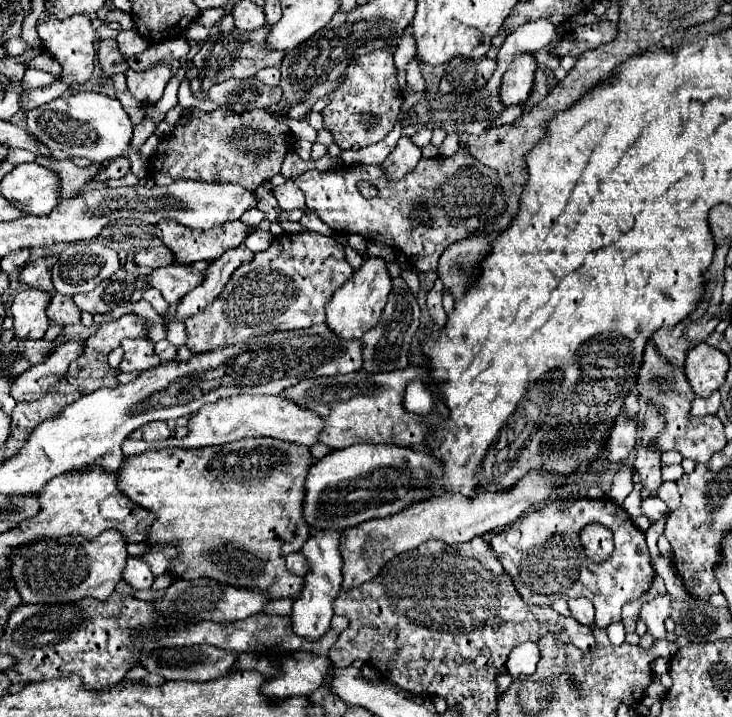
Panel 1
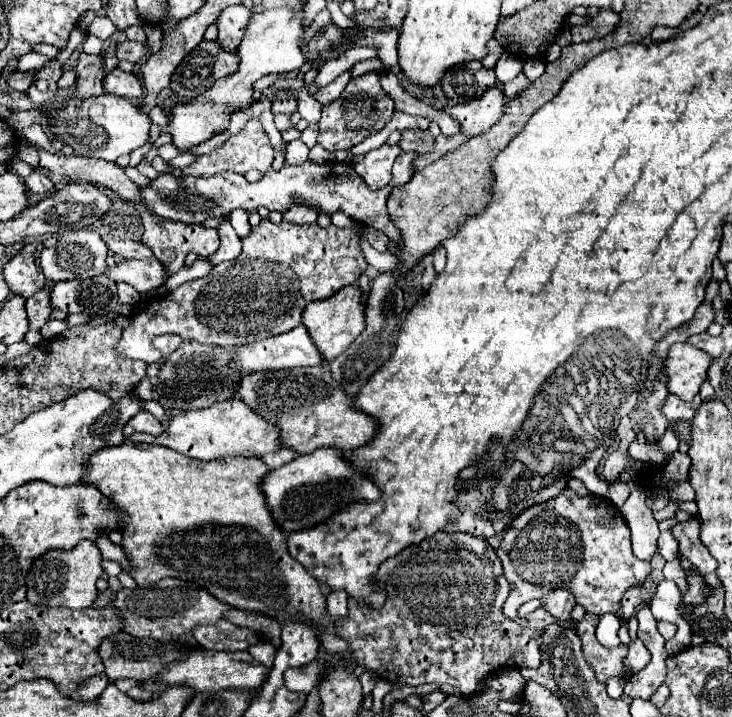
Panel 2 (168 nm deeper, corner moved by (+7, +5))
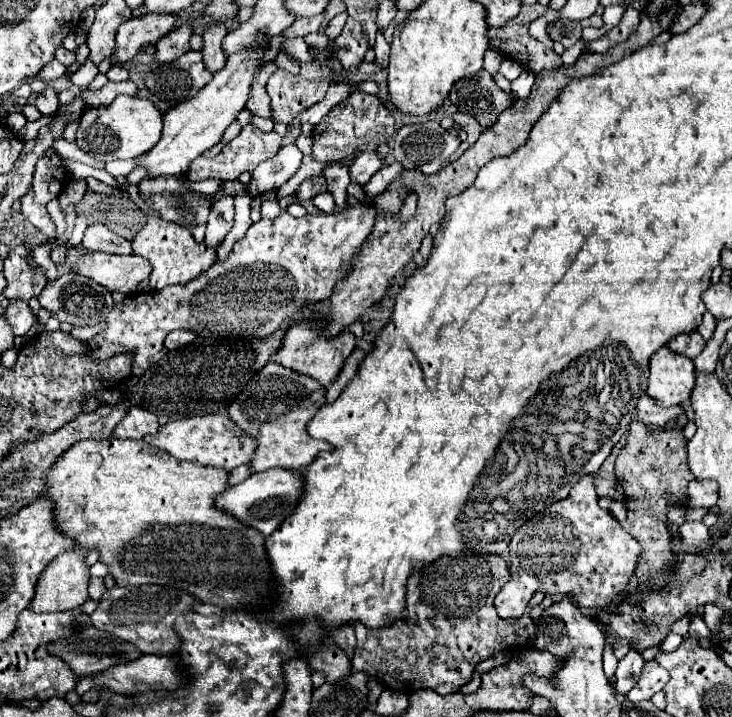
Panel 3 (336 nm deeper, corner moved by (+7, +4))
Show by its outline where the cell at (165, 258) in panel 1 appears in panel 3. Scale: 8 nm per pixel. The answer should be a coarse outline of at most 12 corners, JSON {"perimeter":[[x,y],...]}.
{"perimeter":[[94,223],[82,245],[104,253],[132,253],[126,239]]}

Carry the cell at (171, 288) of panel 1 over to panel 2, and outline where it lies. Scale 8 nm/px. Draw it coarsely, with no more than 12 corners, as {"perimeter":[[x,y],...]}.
{"perimeter":[[154,258],[118,260],[106,270],[116,284],[148,294],[166,282]]}

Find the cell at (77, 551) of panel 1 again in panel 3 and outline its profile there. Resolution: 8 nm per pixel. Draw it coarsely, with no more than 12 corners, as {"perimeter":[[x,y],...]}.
{"perimeter":[[82,545],[40,573],[30,607],[68,611],[88,599]]}

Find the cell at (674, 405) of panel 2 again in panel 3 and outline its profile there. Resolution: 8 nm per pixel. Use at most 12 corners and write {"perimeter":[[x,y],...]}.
{"perimeter":[[648,395],[640,397],[636,413],[644,425],[664,427],[678,419],[682,405],[660,407]]}

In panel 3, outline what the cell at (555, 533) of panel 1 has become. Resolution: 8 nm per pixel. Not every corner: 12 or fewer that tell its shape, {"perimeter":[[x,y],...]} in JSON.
{"perimeter":[[590,475],[516,529],[494,599],[610,609],[642,557]]}

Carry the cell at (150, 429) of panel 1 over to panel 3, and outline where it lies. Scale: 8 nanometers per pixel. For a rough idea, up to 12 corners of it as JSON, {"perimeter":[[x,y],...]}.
{"perimeter":[[130,409],[114,427],[114,437],[142,439],[158,433],[158,417]]}

